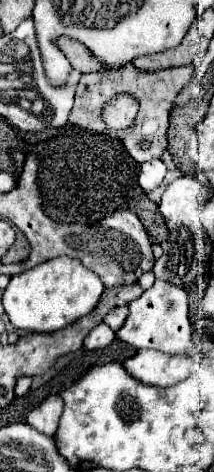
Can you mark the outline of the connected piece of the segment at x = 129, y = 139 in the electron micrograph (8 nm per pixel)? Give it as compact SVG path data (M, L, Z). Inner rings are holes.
M126 63L124 67L120 67L120 71L106 71L106 73L102 71L102 73L82 75L82 79L76 85L76 99L74 99L76 103L68 115L68 125L118 137L124 143L128 155L138 165L152 161L152 159L162 159L164 151L168 149L166 129L168 129L170 109L172 109L174 99L180 93L180 89L192 77L194 77L194 63L190 63L186 67L164 69L164 71L136 71L136 67L132 63ZM114 93L134 93L140 99L140 113L136 115L134 123L124 131L108 131L106 127L102 127L102 121L100 121L100 105L104 101L108 101Z

